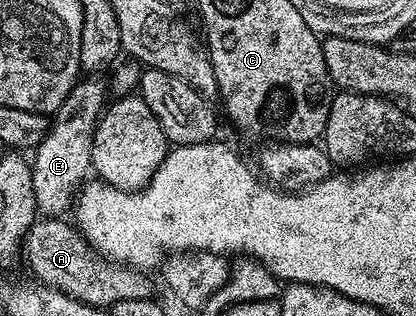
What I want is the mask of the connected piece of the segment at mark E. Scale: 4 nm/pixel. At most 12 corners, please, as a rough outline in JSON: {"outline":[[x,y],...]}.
{"outline":[[98,75],[79,80],[32,153],[39,214],[71,208],[91,172],[107,104]]}

